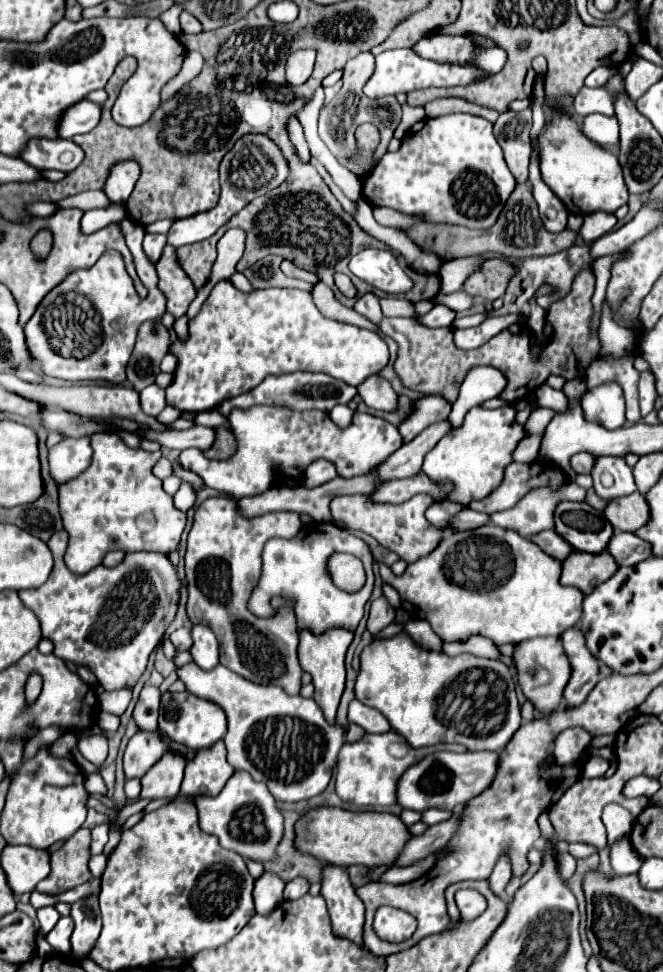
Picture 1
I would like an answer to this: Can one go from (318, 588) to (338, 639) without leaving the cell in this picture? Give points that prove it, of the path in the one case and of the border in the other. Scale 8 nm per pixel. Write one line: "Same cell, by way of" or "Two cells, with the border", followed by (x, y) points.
Two cells, with the border (299, 634), (303, 630), (310, 630), (313, 634), (321, 635), (325, 632), (328, 632), (331, 628), (334, 627), (344, 628), (346, 631), (353, 633)

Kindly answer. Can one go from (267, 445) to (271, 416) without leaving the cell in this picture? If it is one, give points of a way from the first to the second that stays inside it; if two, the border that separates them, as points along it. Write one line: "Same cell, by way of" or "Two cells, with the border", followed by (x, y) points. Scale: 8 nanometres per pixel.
Same cell, by way of (262, 431)

